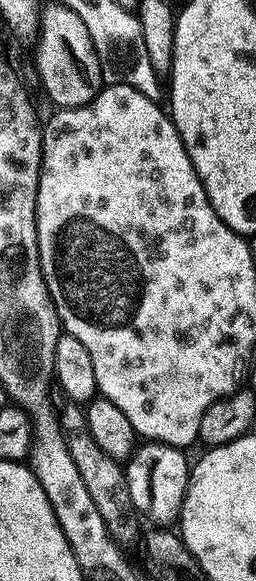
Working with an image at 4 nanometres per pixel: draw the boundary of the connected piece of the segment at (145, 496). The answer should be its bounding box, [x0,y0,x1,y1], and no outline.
[124,442,190,526]

